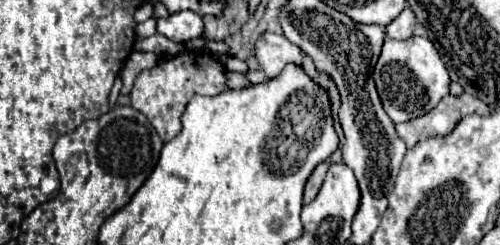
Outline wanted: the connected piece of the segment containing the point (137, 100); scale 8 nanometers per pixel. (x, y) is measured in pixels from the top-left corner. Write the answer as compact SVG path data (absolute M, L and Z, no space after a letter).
M184 51L176 57L162 59L156 67L142 71L132 87L132 107L138 109L152 121L162 141L170 141L180 133L180 117L192 95L216 95L226 89L224 67L216 61L210 51Z

